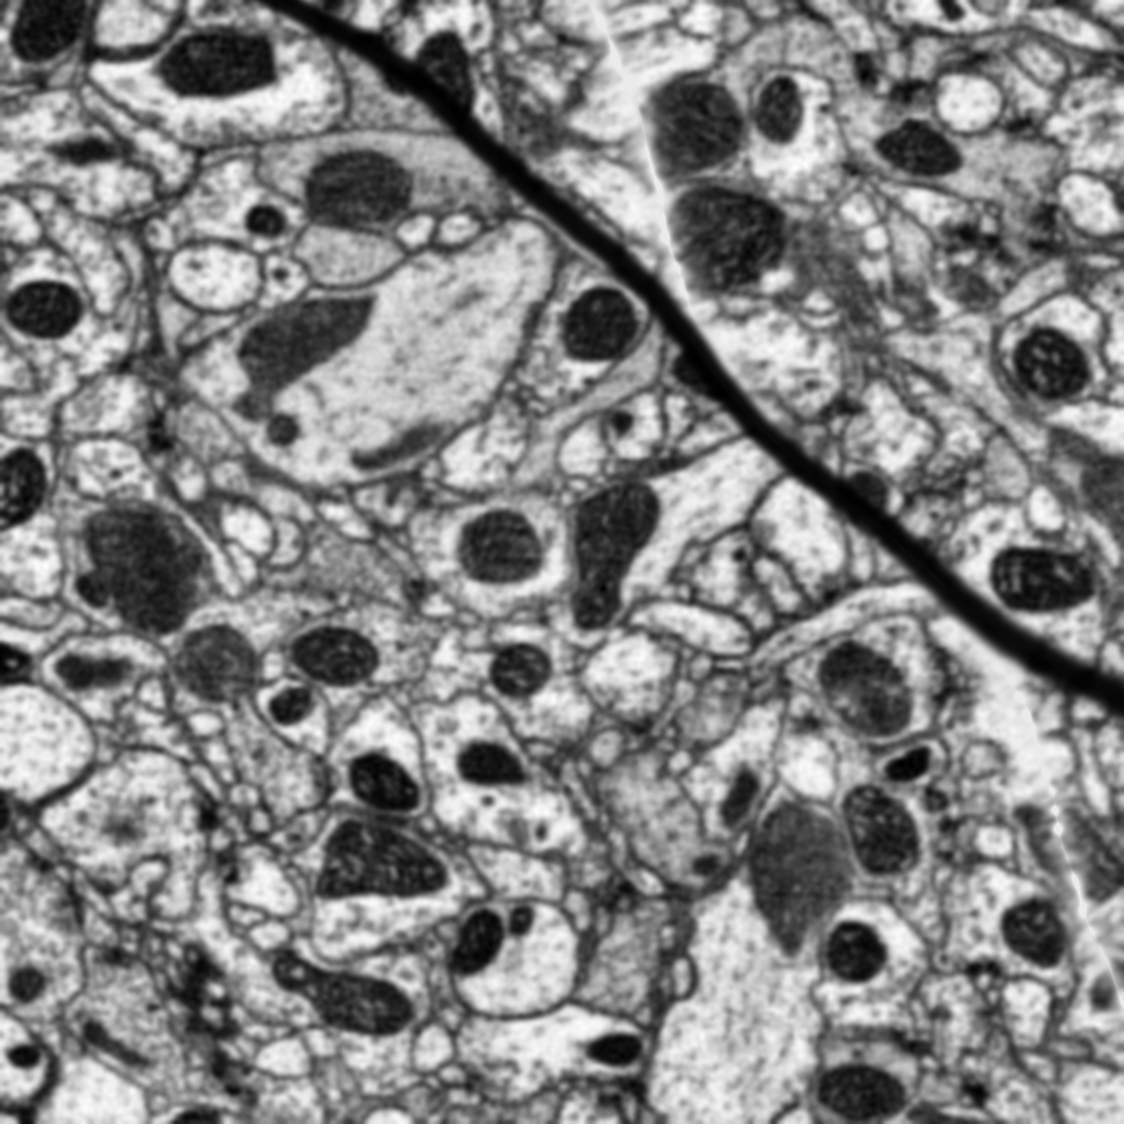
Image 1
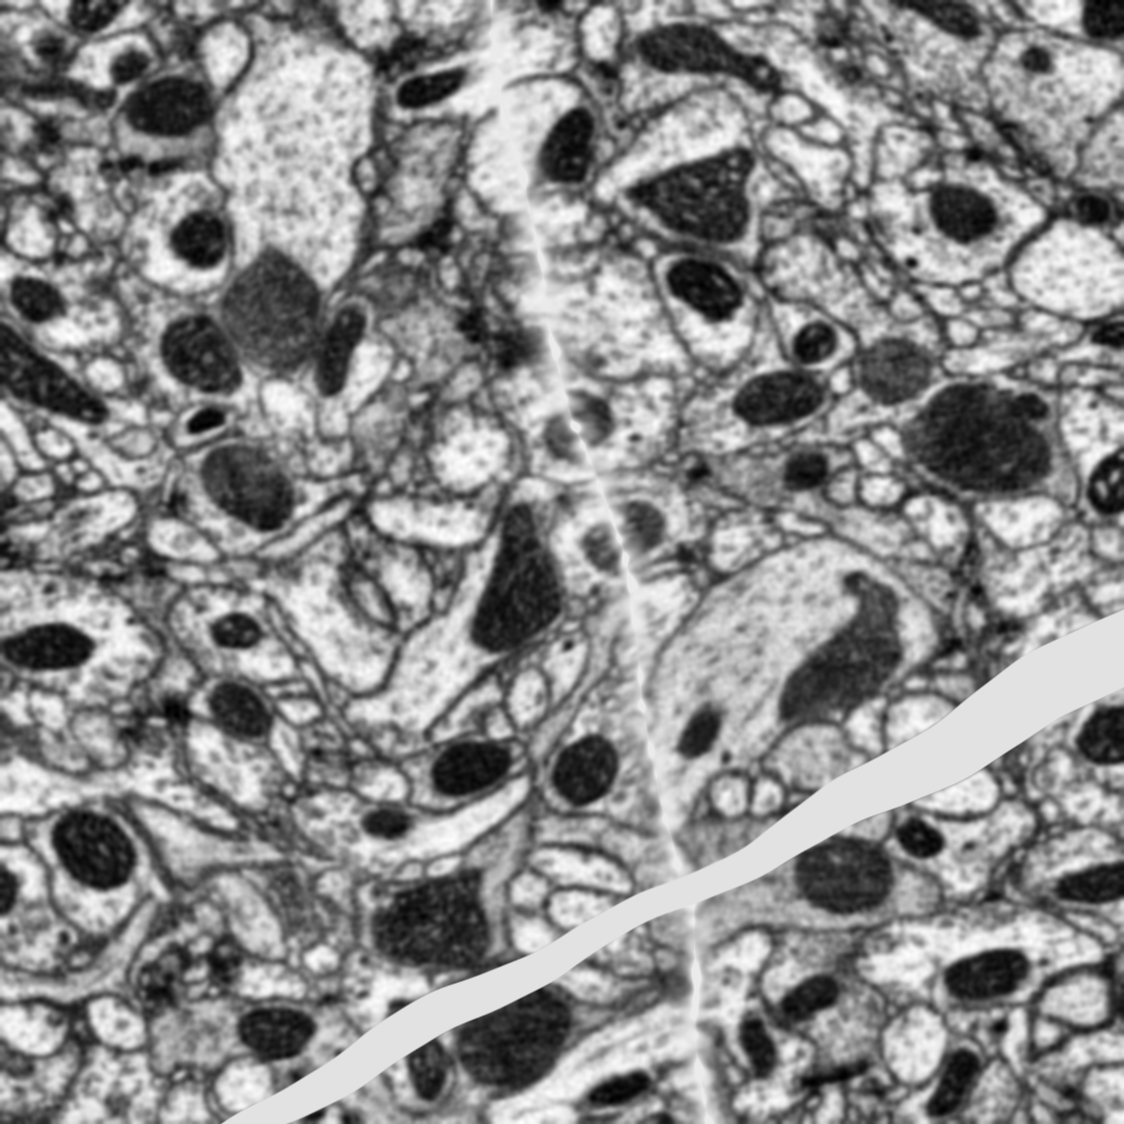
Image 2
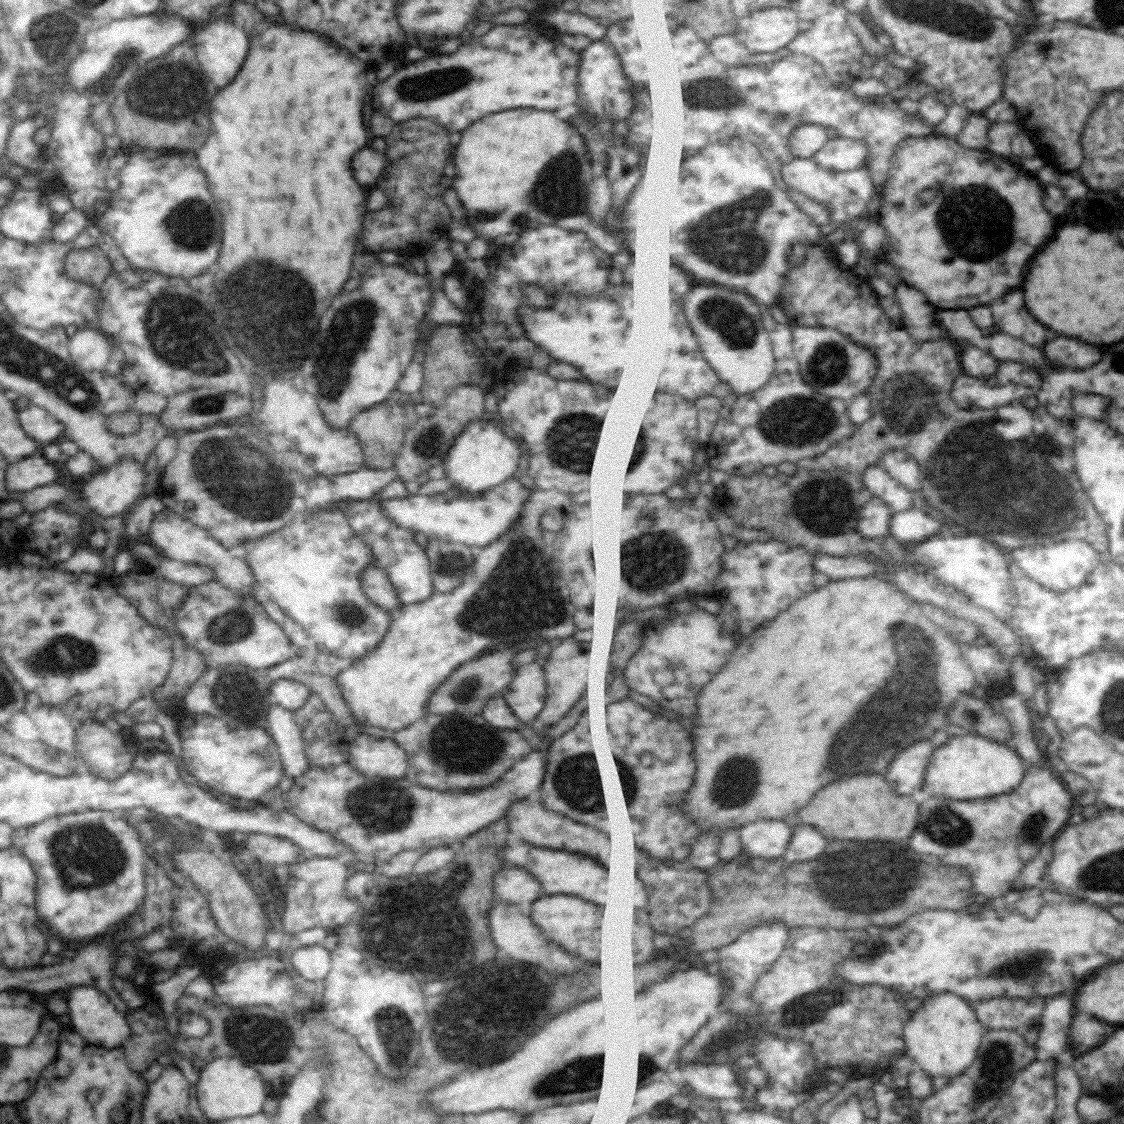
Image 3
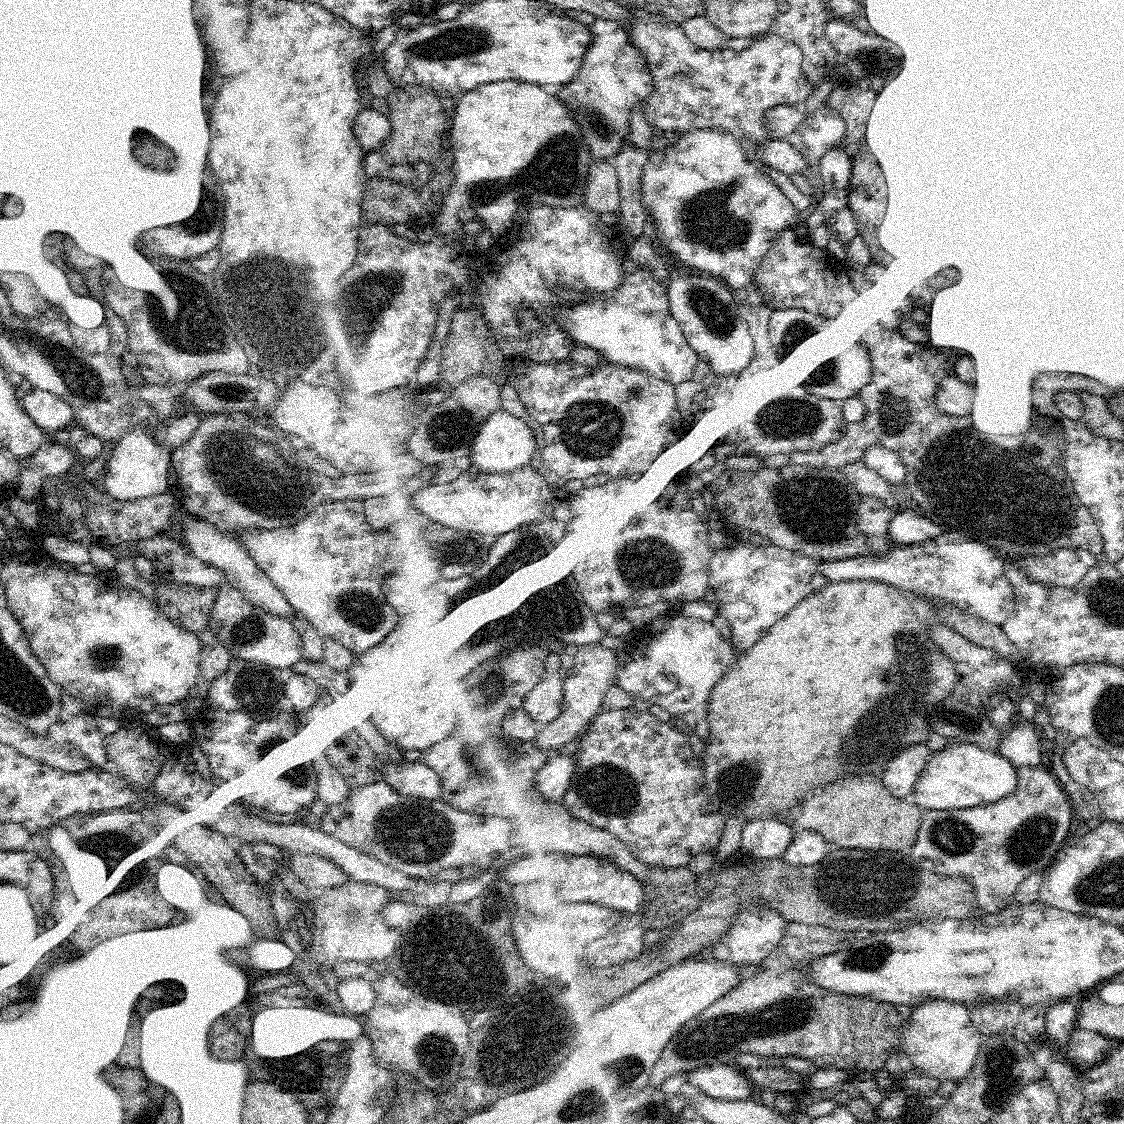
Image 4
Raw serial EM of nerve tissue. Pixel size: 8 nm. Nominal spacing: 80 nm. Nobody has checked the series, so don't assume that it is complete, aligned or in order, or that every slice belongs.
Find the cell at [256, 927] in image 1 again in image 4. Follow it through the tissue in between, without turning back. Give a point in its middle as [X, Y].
[782, 121]

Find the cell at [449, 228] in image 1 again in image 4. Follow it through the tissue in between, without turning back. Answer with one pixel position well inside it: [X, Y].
[761, 839]

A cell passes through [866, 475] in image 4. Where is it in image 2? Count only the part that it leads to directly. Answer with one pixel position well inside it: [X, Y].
[873, 463]

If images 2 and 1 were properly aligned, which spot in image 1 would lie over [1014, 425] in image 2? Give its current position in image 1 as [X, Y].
[108, 576]

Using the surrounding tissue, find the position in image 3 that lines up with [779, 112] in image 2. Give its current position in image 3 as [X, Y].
[795, 149]

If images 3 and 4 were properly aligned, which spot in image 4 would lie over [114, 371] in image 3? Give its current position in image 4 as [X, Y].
[116, 357]

